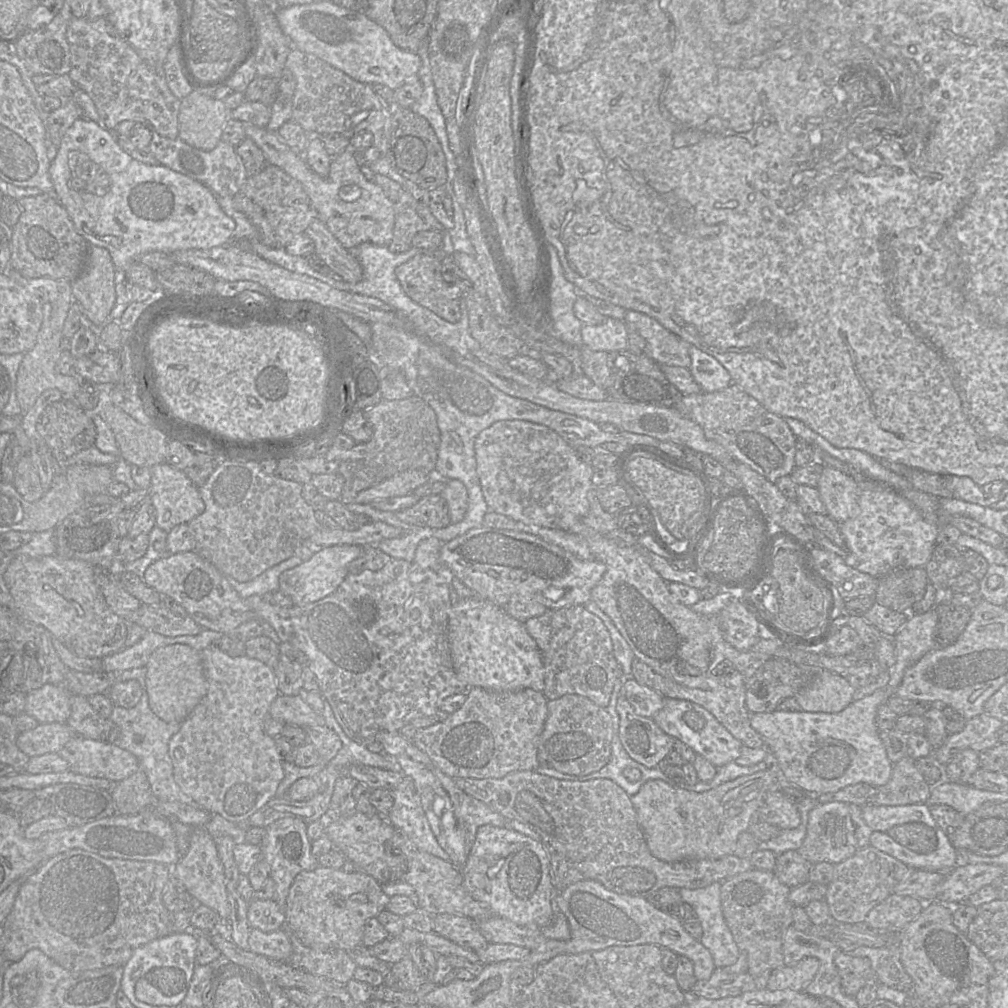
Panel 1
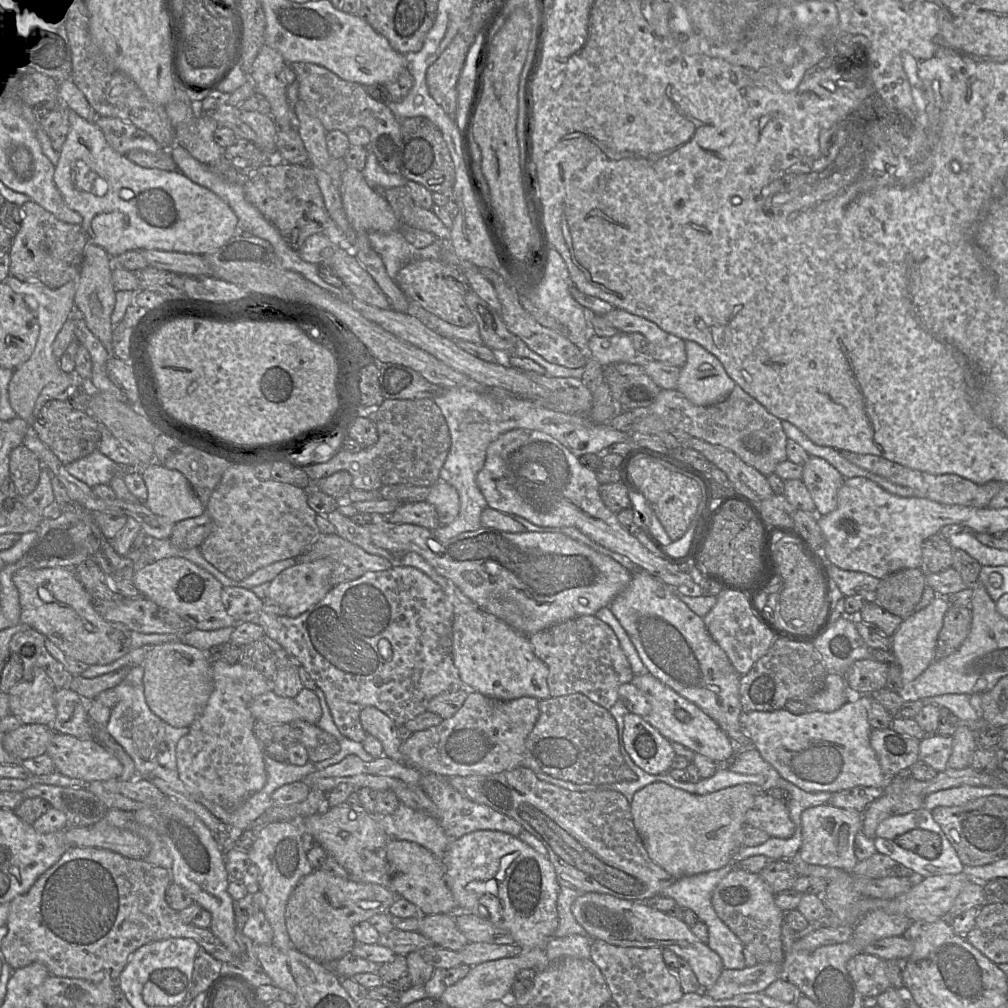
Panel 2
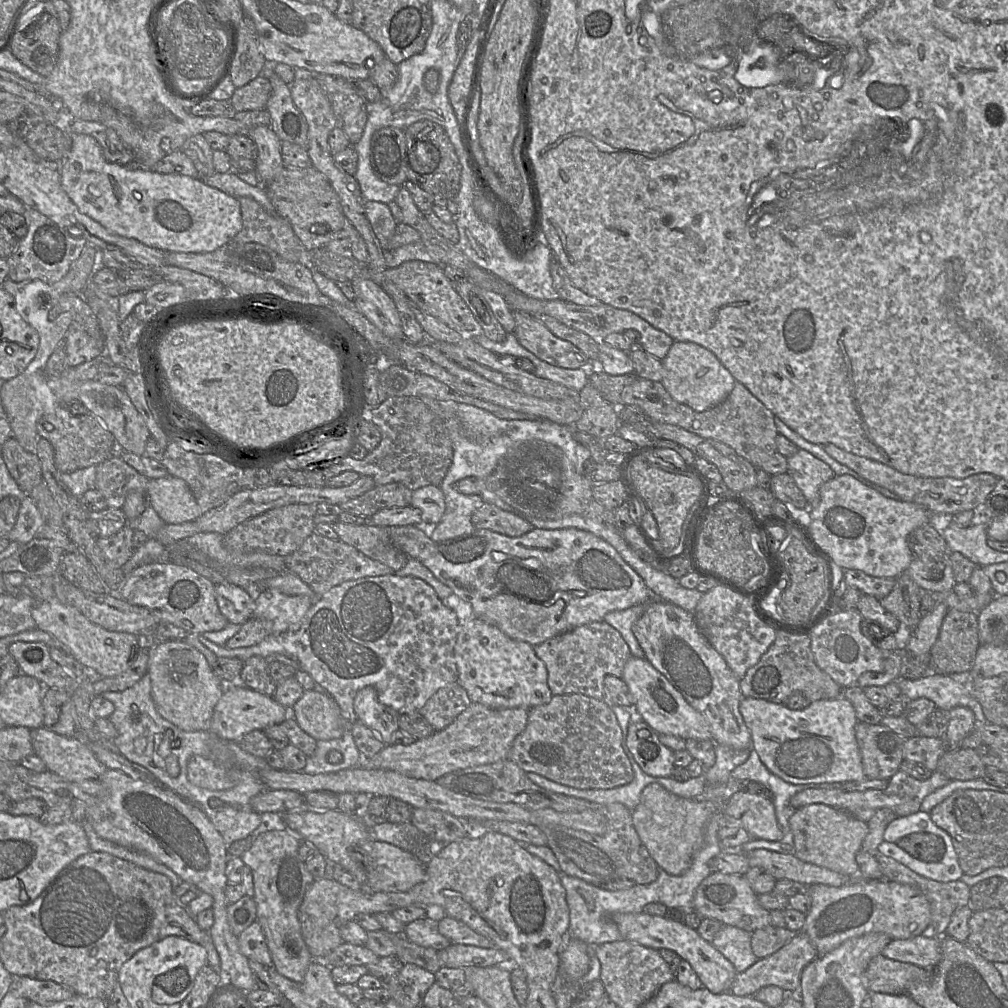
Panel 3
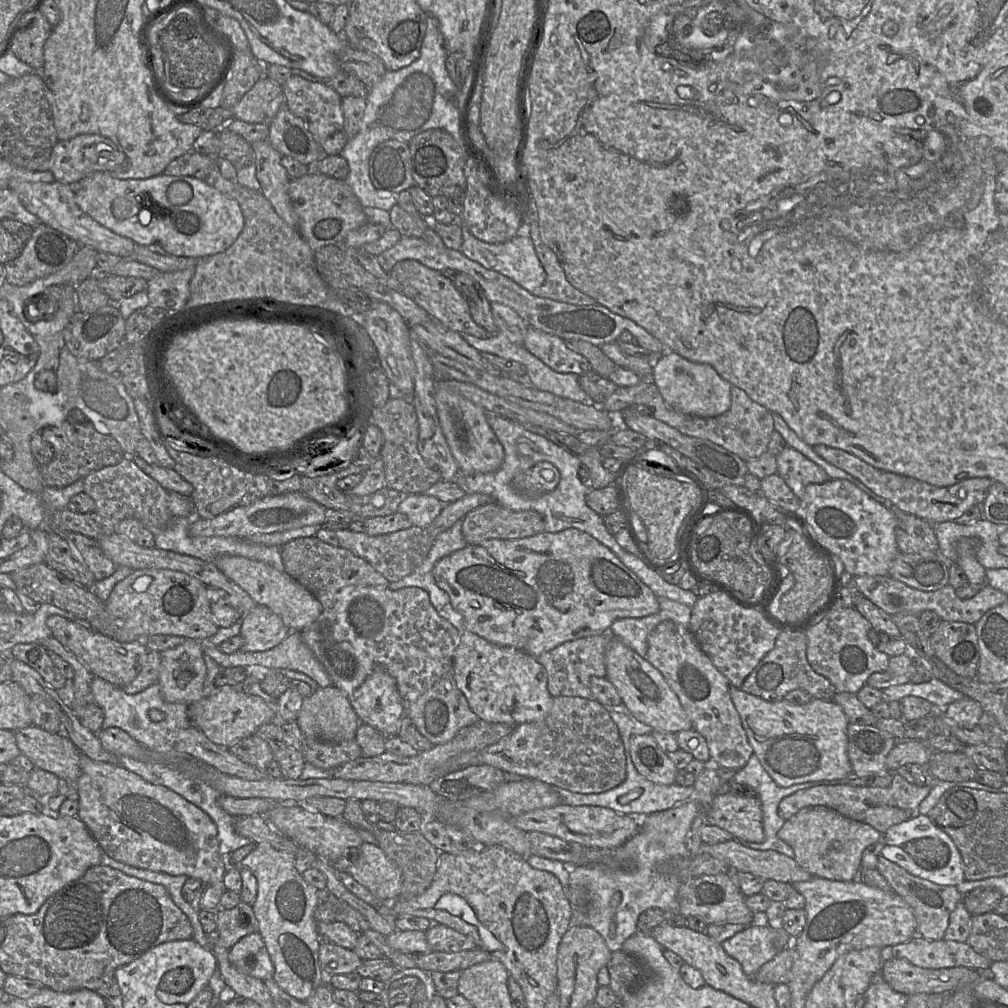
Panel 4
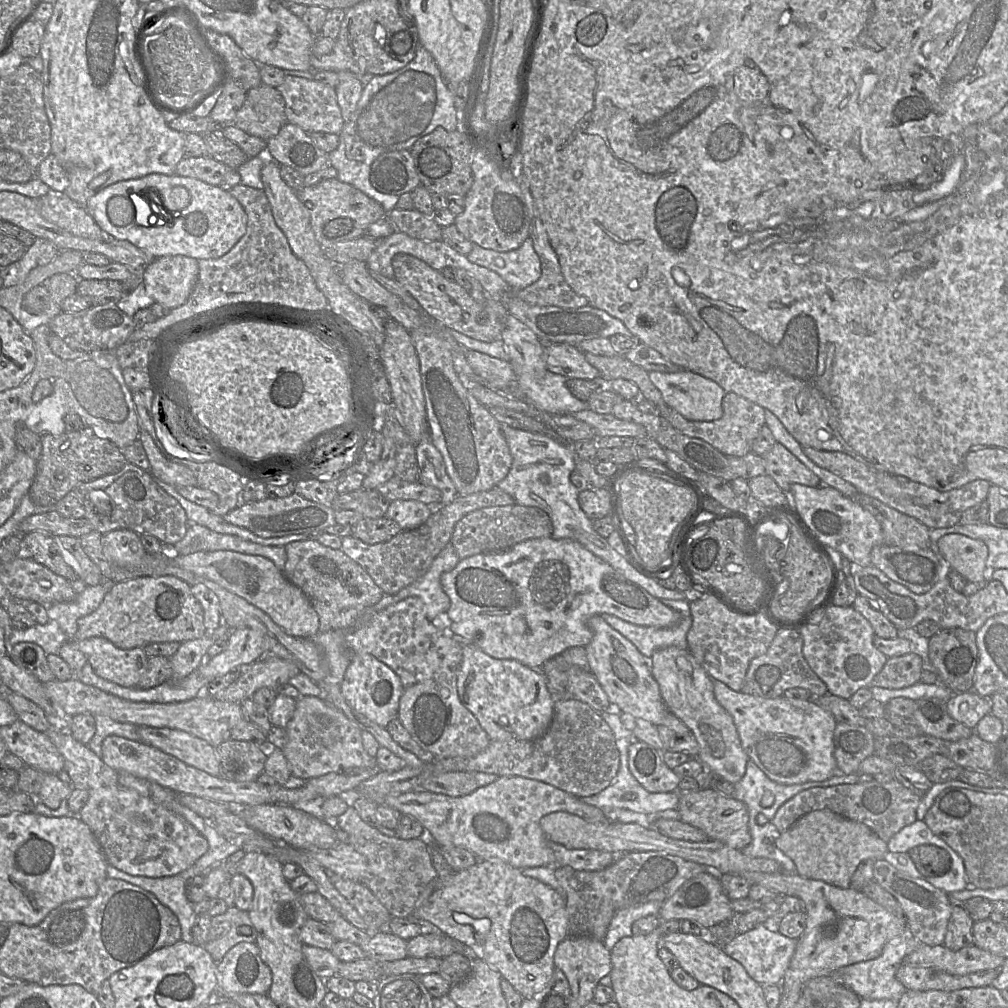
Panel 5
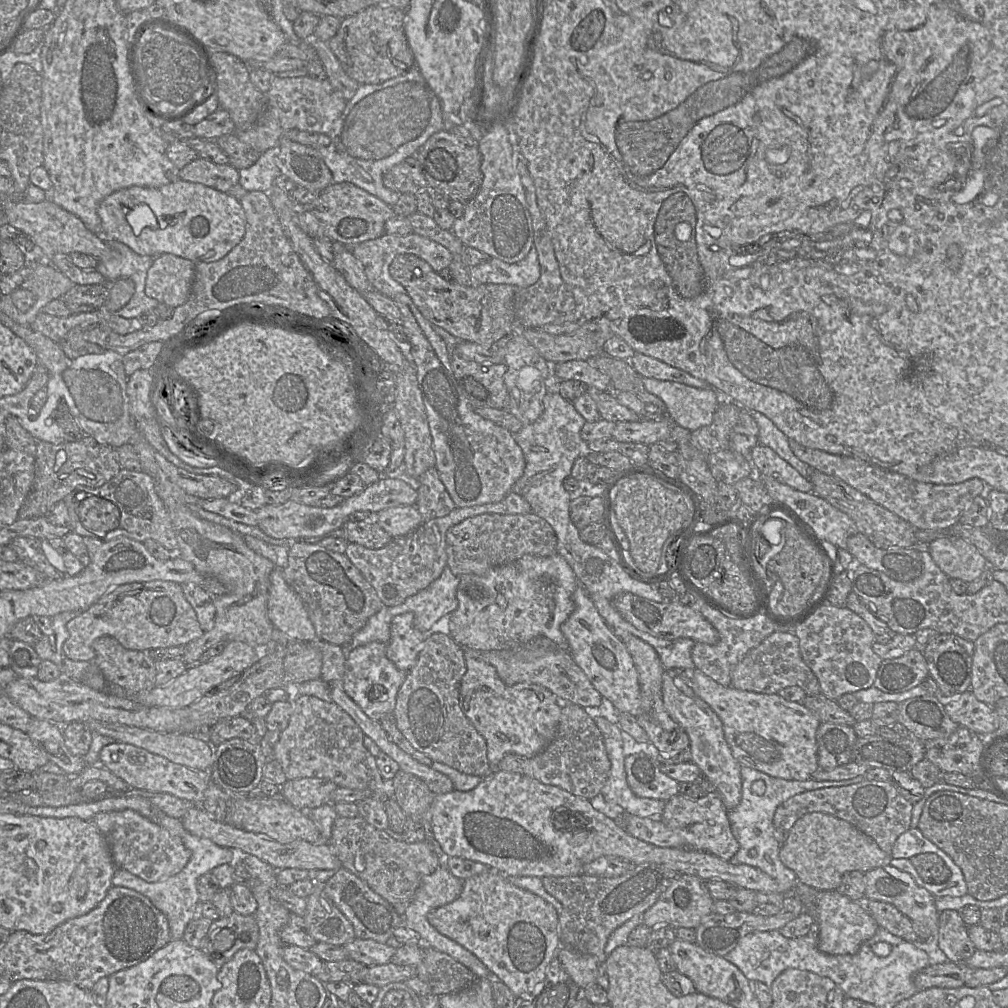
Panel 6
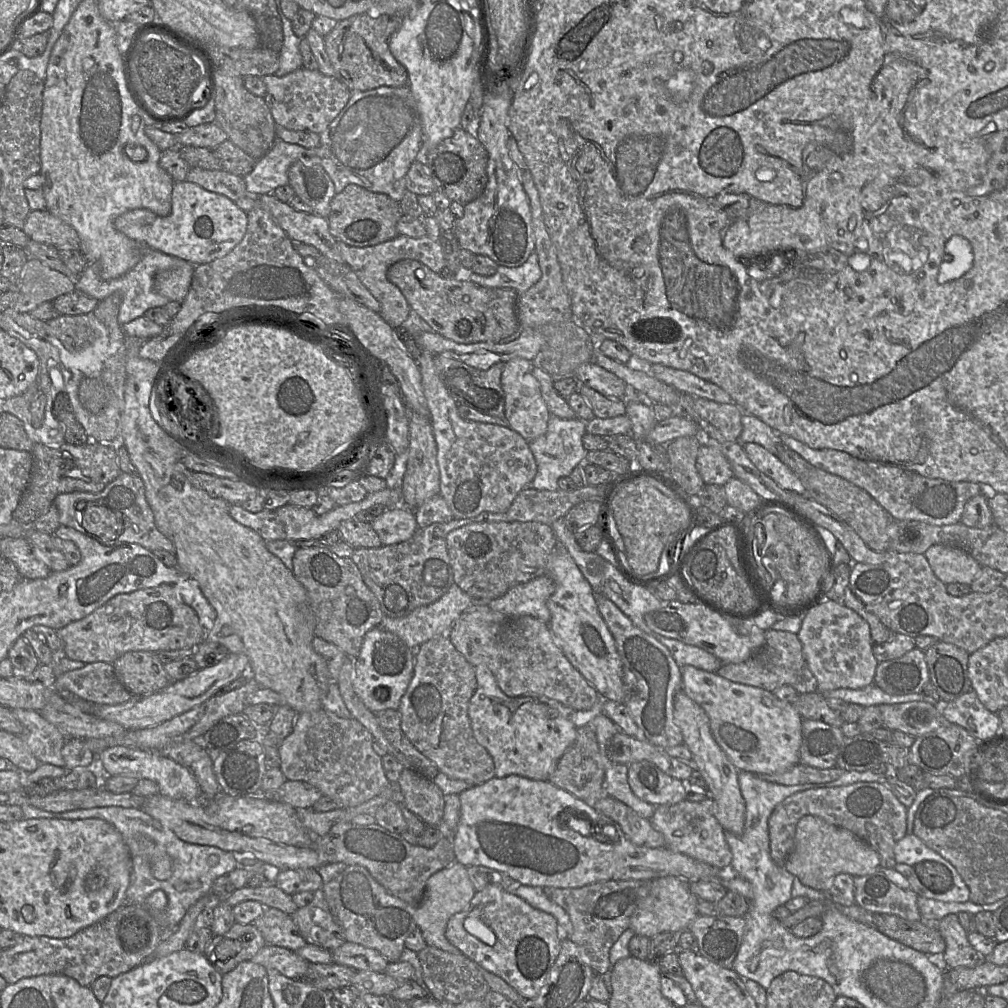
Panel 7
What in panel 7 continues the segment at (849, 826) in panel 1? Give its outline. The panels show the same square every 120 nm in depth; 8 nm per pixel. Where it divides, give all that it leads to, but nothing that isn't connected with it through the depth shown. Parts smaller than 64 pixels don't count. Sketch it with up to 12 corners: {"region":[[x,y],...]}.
{"region":[[807,815],[784,868],[826,890],[880,855],[849,830]]}

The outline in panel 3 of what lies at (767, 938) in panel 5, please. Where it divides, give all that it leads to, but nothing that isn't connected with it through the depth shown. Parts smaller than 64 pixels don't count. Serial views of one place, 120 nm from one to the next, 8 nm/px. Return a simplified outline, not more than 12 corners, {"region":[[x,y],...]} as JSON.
{"region":[[723,925],[711,944],[742,973],[759,960],[750,932]]}

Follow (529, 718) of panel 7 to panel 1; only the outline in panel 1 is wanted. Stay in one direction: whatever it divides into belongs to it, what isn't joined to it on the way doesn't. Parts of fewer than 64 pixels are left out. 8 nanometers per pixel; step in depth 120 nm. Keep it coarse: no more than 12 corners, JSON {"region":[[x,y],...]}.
{"region":[[477,596],[448,619],[457,678],[544,691],[525,623]]}

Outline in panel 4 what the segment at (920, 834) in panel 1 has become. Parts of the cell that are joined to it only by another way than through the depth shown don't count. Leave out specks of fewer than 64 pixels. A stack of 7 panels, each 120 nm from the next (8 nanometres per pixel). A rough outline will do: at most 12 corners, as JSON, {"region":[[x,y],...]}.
{"region":[[932,837],[901,848],[926,870],[944,869],[950,847]]}

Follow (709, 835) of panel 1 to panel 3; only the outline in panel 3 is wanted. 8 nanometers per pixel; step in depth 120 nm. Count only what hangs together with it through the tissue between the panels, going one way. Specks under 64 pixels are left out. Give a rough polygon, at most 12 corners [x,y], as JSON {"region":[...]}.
{"region":[[652,783],[632,821],[658,867],[678,876],[702,847],[711,801]]}

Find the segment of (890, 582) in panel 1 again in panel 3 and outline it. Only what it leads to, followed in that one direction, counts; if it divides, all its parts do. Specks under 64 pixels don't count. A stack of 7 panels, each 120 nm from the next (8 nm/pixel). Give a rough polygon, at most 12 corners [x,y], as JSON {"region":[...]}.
{"region":[[903,572],[881,605],[912,630],[924,591]]}

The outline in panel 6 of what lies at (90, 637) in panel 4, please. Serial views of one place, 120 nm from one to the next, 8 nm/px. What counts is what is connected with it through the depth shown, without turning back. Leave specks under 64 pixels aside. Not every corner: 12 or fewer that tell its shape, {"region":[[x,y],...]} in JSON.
{"region":[[112,636],[97,638],[93,663],[128,693],[155,687],[156,661]]}

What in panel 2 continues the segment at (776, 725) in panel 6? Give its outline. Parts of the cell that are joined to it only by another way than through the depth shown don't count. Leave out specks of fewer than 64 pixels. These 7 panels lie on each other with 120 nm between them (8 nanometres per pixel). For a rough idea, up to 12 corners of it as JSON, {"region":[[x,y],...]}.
{"region":[[869,695],[751,711],[762,758],[806,792],[883,787]]}

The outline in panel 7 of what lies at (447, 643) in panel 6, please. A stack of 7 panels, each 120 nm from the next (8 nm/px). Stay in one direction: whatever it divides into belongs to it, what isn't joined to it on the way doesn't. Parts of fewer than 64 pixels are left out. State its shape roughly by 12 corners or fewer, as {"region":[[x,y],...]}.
{"region":[[448,636],[415,651],[404,735],[451,779],[494,778],[468,706],[474,667]]}

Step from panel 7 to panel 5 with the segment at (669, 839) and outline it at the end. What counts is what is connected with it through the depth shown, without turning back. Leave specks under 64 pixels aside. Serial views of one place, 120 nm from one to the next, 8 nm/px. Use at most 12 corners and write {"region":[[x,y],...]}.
{"region":[[713,789],[679,791],[678,819],[708,840],[751,842],[746,805]]}

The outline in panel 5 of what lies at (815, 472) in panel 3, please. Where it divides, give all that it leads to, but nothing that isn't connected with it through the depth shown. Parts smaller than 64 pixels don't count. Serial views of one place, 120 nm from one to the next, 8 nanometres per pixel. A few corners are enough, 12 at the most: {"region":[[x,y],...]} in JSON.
{"region":[[778,442],[762,457],[765,474],[786,493],[793,484],[822,485]]}

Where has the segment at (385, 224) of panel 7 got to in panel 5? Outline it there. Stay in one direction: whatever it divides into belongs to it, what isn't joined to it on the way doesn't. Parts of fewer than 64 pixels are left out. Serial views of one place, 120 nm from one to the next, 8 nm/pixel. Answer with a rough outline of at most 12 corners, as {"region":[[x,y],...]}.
{"region":[[337,178],[302,187],[322,248],[364,236],[386,215]]}

